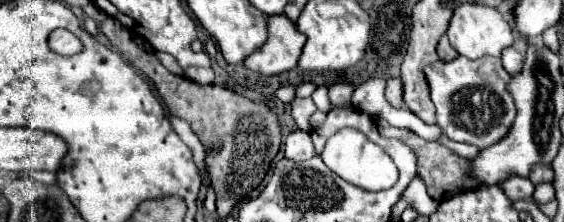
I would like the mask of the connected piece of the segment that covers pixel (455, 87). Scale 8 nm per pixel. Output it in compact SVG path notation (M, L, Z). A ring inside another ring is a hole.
M458 56L450 62L438 60L426 68L426 78L430 80L430 96L436 106L436 124L450 140L474 144L484 150L510 132L516 118L516 106L506 86L512 80L512 74L502 68L500 58L486 56L470 60Z

